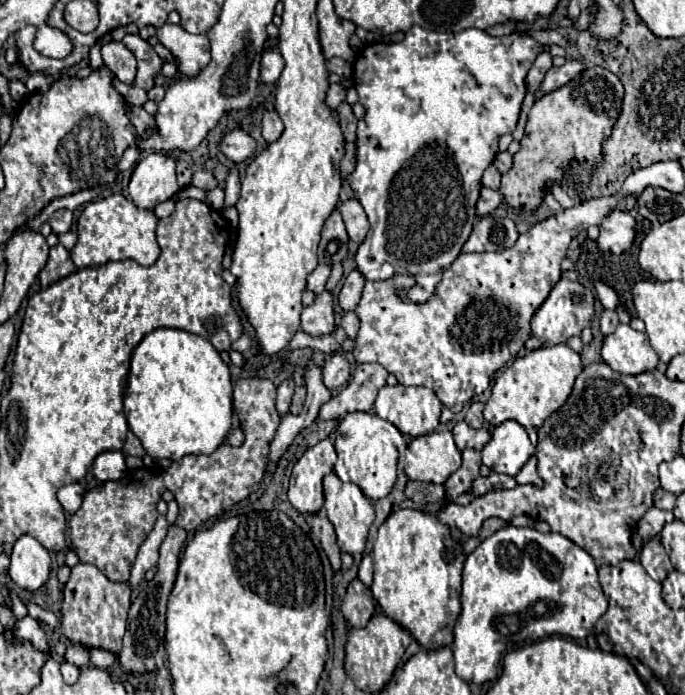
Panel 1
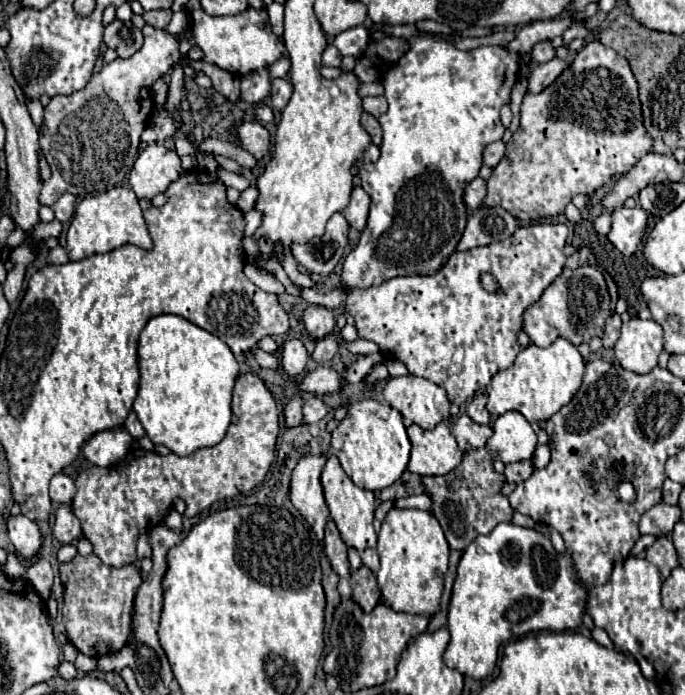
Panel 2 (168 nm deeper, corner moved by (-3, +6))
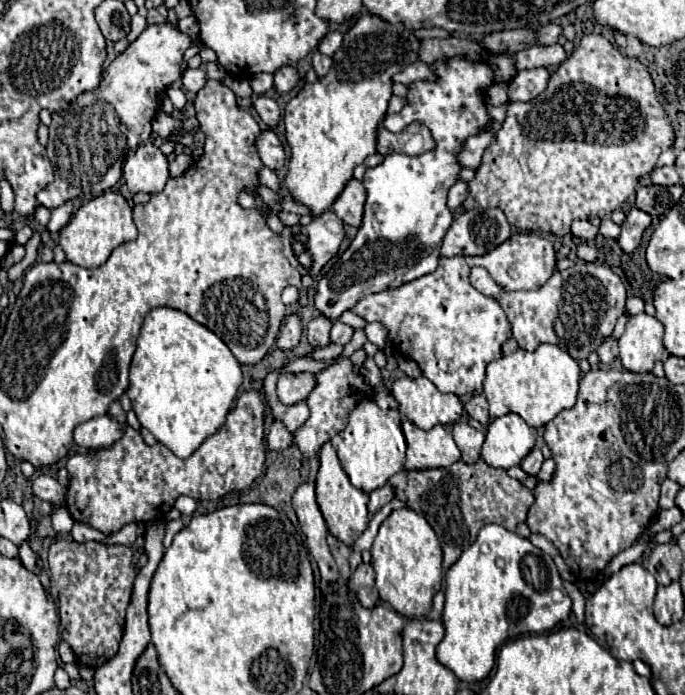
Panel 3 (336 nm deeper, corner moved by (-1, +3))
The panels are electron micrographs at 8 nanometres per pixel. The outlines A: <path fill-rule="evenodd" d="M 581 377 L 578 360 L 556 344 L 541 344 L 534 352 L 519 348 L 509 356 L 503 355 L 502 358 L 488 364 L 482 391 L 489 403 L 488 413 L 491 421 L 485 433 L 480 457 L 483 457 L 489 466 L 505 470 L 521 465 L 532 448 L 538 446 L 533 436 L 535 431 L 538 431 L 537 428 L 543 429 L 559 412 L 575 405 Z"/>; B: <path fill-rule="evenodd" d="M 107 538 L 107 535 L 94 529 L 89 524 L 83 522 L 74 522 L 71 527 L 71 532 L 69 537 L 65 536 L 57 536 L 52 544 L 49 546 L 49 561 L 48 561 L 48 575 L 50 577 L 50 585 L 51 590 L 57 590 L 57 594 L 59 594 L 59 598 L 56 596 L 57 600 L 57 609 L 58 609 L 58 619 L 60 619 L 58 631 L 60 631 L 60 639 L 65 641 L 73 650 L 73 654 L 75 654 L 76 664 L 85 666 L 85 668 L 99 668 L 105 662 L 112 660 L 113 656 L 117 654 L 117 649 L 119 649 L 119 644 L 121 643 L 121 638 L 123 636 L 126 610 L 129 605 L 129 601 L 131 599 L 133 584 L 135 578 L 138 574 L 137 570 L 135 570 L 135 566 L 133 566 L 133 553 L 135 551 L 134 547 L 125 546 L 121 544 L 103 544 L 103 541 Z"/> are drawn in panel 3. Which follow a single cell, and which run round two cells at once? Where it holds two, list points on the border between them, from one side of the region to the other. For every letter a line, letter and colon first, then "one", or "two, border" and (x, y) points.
A: two, border (491, 420), (505, 413), (514, 412), (535, 430)
B: two, border (69, 537), (79, 542), (87, 540), (100, 542)

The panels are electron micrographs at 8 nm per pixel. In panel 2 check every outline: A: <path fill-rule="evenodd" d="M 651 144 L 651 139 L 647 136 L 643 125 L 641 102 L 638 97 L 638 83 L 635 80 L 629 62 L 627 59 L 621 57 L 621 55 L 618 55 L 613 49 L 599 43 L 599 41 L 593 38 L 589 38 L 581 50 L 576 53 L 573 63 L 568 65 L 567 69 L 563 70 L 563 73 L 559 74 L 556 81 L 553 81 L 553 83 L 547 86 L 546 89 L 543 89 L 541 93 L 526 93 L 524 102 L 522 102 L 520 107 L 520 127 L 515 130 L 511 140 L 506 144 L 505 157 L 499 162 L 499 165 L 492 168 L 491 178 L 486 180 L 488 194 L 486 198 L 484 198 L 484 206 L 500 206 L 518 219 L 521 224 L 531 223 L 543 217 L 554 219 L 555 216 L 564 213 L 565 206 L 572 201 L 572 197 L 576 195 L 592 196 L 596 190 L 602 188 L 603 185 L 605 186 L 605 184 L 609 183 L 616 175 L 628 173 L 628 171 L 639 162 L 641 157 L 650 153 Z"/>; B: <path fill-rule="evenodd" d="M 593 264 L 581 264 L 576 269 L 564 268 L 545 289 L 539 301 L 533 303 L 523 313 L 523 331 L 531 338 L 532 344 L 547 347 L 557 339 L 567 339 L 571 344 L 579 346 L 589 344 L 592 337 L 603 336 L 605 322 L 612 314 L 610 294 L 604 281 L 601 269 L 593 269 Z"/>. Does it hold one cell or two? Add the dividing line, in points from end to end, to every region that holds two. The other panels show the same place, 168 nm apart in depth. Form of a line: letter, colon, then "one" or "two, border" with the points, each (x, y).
A: one
B: one

